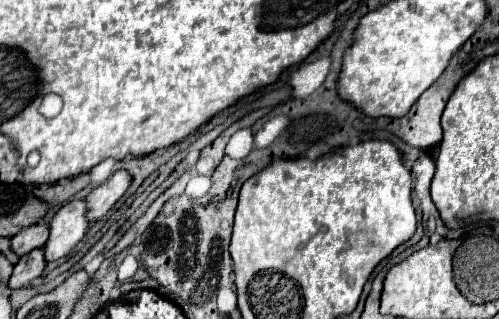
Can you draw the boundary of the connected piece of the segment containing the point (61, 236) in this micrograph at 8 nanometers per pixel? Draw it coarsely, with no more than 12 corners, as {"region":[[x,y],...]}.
{"region":[[71,200],[49,222],[45,262],[67,256],[89,228],[85,200]]}

